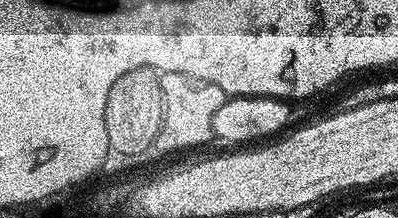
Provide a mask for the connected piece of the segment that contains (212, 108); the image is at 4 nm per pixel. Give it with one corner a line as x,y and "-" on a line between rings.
164,72
159,80
163,95
163,117
166,122
161,139
155,139
153,151
166,156
169,152
180,151
181,148
194,148
197,144
211,142
214,135
212,118
228,99
226,92
215,84
194,80
185,72

